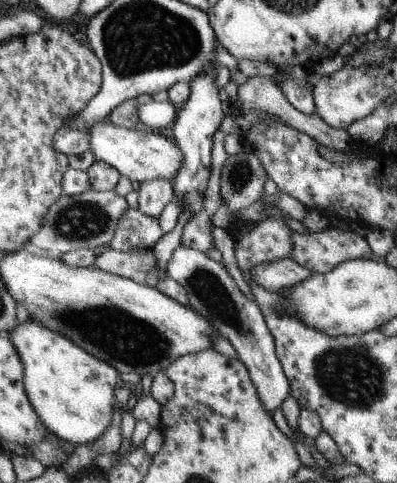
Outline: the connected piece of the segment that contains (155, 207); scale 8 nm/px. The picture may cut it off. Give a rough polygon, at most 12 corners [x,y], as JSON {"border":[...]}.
{"border":[[170,181],[140,184],[139,210],[158,219],[171,203]]}

